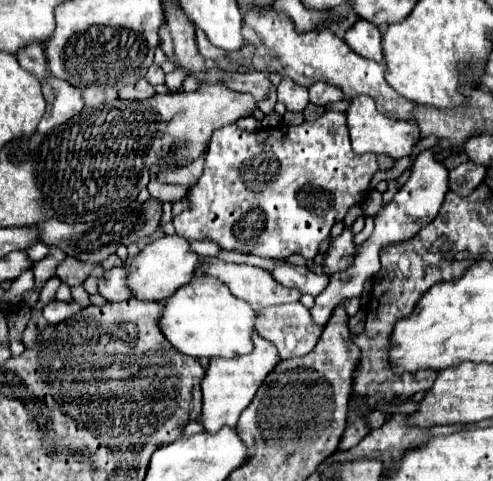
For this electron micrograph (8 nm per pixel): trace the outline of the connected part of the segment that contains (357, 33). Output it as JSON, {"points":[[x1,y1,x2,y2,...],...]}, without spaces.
{"points":[[358,19,356,25,346,33,344,41,348,41,348,47,356,51,358,55,372,59,372,61,384,61,382,53,382,35,378,27,366,19]]}

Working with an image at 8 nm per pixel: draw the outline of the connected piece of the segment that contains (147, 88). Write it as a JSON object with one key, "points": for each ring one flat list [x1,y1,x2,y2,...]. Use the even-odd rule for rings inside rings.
{"points":[[140,79,136,85,128,85,128,87,118,91,118,97,122,101,146,101,146,99,150,99,154,95,156,95,156,91,146,79]]}

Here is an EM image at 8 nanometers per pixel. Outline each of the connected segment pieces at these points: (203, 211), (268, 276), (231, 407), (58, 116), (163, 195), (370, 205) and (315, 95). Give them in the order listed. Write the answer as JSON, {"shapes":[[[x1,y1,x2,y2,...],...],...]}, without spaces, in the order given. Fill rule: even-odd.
{"shapes":[[[326,111,320,119,304,121,302,125,278,125,276,129,254,133,226,125,212,133,204,173,188,191,190,209,178,213,172,223,178,235,192,241,216,241,224,251,252,253,268,259,284,259,298,253,314,259,332,225,342,221,346,211,362,199,376,171,378,161,374,153,358,155,352,151,346,115,338,111]],[[222,261,202,263,200,267,206,275,224,281,230,287,232,295,248,301,256,311,270,305,282,305,300,299,300,293,296,289,288,289,276,283,272,273,268,273,262,267,222,263]],[[258,333,252,335,254,351,250,355,240,355,234,359,210,359,210,365,206,369,206,377,202,381,202,423,208,433,216,433,222,425,236,427,240,413,252,403,252,397,256,395,258,387,264,383,268,373,280,363,280,355,276,353,276,347,270,341,264,341]],[[56,77,44,79,42,93,44,93,48,107,46,107,42,121,38,123,38,133,46,133,62,125,64,121,70,121,70,117,80,113,84,107,80,89,76,89,74,85,62,79,56,79]],[[150,183,148,191,152,197,160,199,160,201,178,201,186,195,186,189,180,185,162,185,162,183]],[[371,189,361,207,365,216,374,217,382,206,383,194]],[[314,83,310,87,310,101,314,105,326,105,330,101,342,101,344,99,344,93,340,87,334,87,334,85,326,85,326,83]]]}

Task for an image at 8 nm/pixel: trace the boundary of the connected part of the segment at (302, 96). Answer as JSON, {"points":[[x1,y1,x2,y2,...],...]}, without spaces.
{"points":[[282,79,278,85,278,101,282,101,288,111,304,111,308,103,308,89,296,85,296,81]]}

